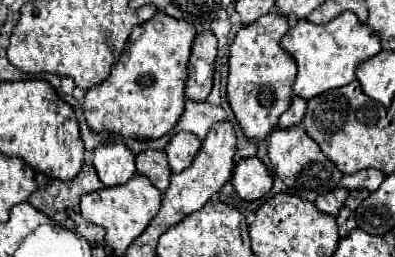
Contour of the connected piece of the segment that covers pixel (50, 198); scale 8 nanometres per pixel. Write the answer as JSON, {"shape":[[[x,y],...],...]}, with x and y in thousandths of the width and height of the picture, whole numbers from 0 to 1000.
{"shape":[[[218,634],[208,665],[177,704],[91,681],[91,712],[96,735],[71,767],[71,790],[167,891],[187,891],[187,868],[177,860],[167,813],[187,813],[213,751],[233,751],[263,728],[228,634]]]}

